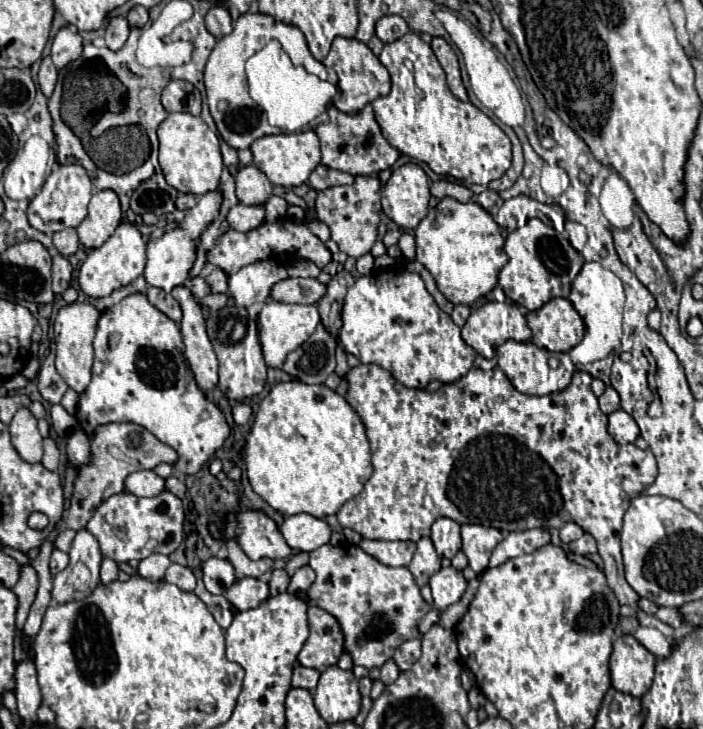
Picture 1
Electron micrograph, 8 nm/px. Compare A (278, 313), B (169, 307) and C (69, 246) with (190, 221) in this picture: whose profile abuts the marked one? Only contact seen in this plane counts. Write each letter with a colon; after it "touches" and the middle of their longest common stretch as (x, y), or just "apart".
A: apart
B: touches (160, 288)
C: apart

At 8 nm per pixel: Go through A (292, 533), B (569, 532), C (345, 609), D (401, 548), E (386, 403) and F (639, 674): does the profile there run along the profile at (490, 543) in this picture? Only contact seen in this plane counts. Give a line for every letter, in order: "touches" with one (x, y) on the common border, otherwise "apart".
A: apart
B: apart
C: apart
D: apart
E: touches (484, 525)
F: apart

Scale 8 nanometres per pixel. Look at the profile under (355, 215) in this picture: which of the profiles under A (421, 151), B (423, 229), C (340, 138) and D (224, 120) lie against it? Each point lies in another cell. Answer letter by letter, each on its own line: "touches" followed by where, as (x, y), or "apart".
A: apart
B: apart
C: touches (365, 175)
D: apart

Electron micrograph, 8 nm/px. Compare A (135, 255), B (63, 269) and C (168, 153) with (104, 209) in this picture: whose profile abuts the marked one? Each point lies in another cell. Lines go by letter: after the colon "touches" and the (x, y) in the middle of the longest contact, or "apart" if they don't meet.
A: touches (108, 237)
B: apart
C: apart

